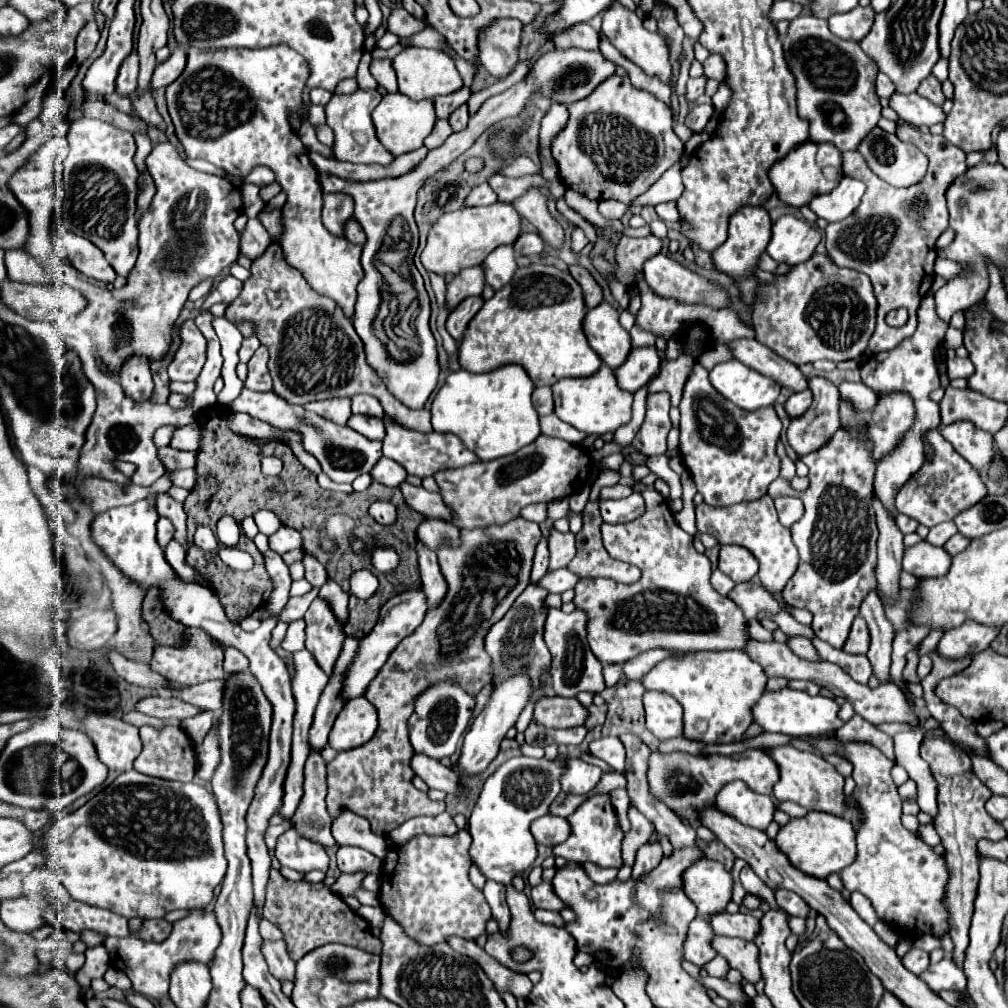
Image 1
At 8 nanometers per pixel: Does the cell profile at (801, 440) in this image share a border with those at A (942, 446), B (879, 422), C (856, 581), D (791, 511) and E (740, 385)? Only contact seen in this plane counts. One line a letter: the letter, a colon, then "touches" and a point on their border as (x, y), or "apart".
A: apart
B: touches (839, 413)
C: touches (823, 445)
D: apart
E: apart

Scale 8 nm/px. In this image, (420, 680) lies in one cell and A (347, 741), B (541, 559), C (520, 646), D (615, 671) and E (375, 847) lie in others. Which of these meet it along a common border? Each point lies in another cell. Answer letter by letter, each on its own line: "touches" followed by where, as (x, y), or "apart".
A: touches (375, 731)
B: touches (532, 560)
C: touches (491, 627)
D: apart
E: touches (361, 816)

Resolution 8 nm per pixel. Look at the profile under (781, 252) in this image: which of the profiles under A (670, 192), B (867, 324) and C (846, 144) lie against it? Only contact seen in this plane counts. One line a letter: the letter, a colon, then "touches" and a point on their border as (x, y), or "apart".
A: apart
B: touches (804, 260)
C: apart

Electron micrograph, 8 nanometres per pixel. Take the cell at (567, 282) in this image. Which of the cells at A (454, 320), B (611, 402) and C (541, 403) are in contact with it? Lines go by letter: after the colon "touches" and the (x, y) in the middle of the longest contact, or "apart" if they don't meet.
A: touches (471, 319)
B: touches (577, 377)
C: touches (542, 385)

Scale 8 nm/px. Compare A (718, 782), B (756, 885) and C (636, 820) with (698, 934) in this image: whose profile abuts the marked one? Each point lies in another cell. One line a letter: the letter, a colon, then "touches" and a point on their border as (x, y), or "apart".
A: apart
B: apart
C: apart

